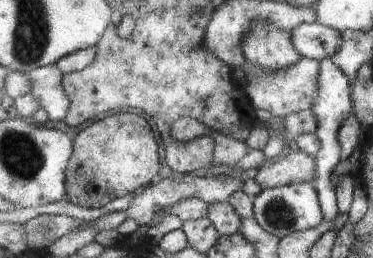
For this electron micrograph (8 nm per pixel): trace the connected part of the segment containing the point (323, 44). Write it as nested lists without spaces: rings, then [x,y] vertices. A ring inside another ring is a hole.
[[[319,20],[301,24],[292,34],[295,48],[299,50],[302,58],[315,61],[331,59],[338,54],[343,43],[341,31],[323,25]]]

